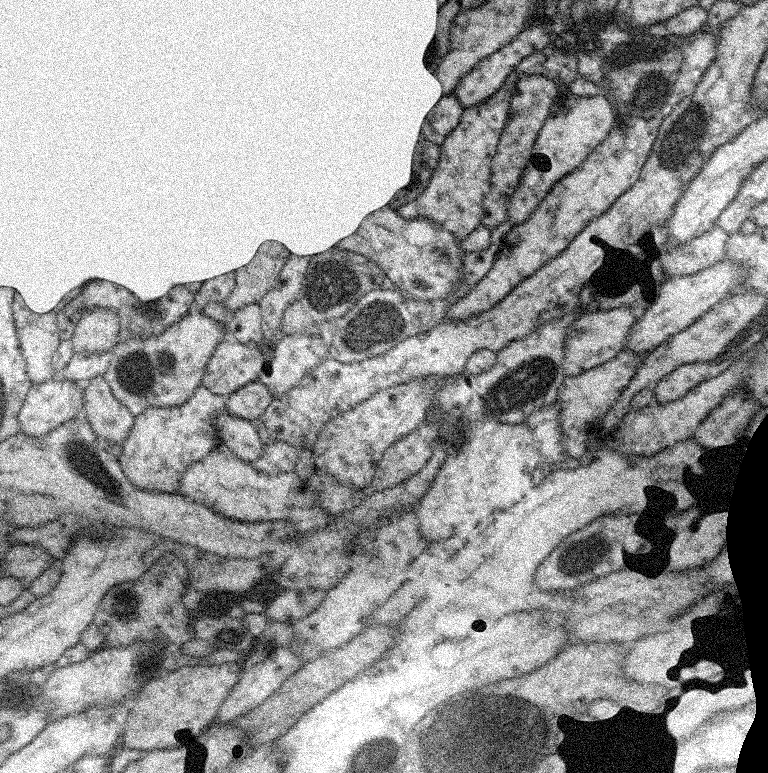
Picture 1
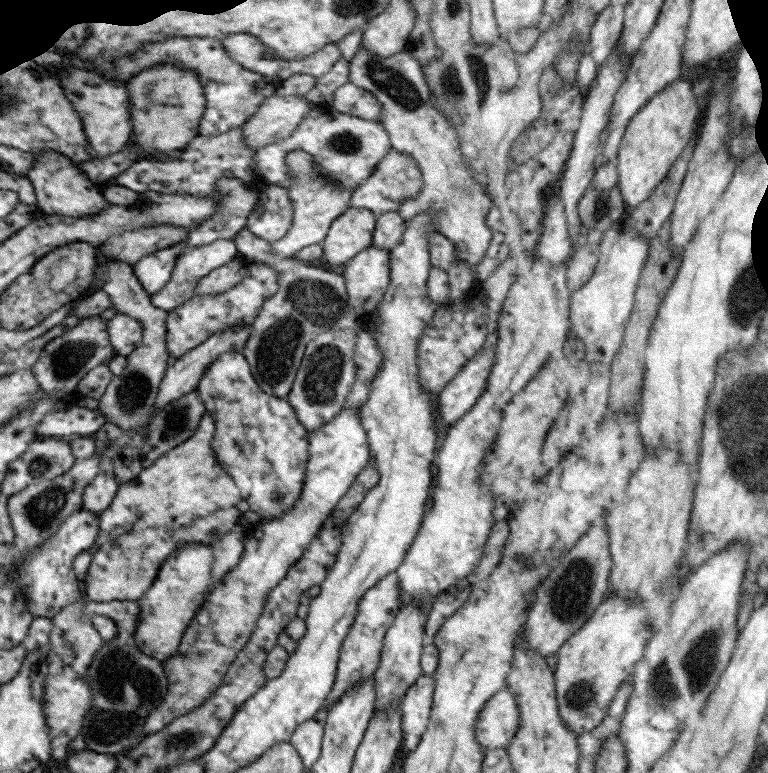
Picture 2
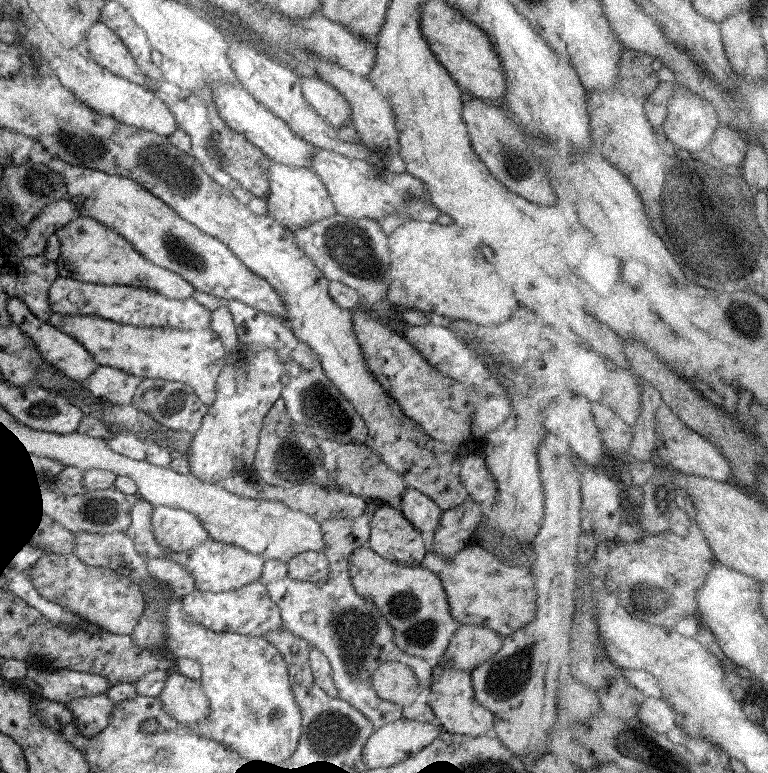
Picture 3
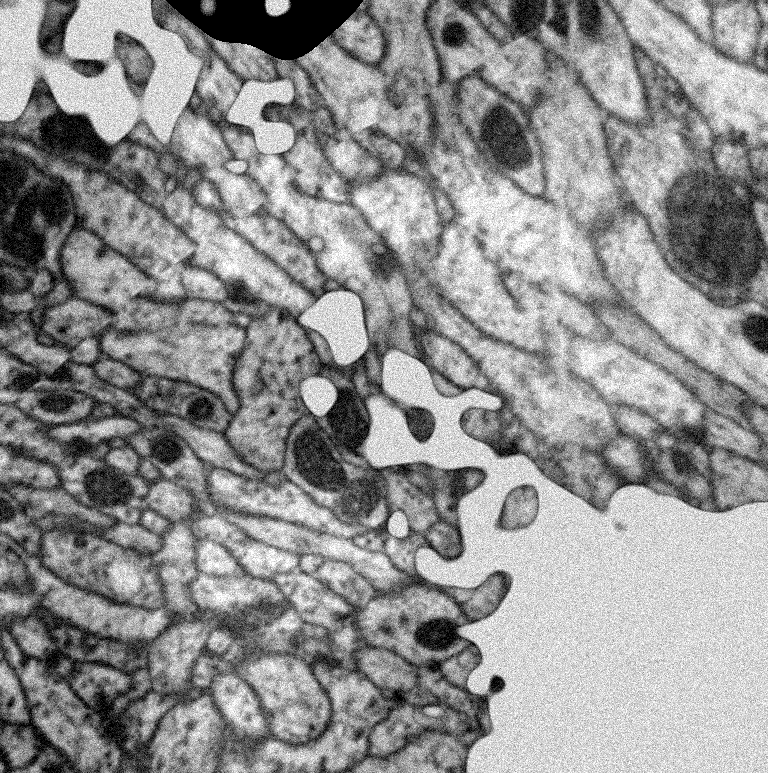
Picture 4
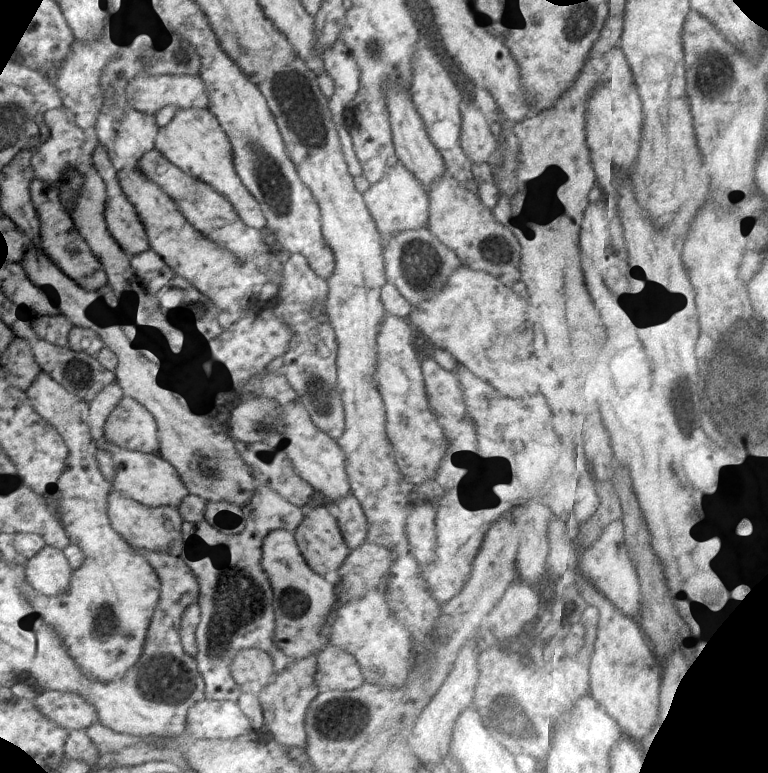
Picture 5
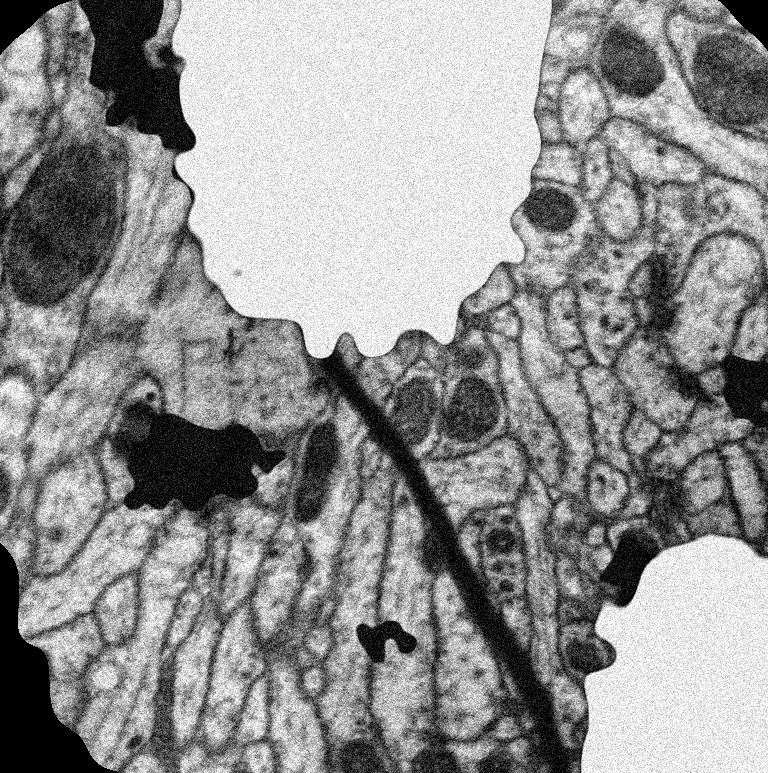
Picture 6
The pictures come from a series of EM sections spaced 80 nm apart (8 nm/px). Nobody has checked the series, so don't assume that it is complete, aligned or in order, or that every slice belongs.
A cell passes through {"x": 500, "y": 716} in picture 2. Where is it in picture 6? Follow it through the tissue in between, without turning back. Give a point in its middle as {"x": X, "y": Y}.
{"x": 116, "y": 612}

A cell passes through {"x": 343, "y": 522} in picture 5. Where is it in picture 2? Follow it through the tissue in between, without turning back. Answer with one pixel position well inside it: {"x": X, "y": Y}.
{"x": 388, "y": 230}

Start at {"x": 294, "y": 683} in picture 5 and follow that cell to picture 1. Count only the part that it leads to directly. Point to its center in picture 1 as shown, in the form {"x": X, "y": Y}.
{"x": 48, "y": 404}

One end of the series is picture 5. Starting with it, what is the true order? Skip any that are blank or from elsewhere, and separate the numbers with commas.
5, 3, 1, 6, 4, 2

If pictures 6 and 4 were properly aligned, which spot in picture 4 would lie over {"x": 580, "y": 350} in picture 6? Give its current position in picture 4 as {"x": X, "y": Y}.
{"x": 311, "y": 571}

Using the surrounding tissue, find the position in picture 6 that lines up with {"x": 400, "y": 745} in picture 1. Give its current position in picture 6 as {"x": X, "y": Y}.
{"x": 122, "y": 141}

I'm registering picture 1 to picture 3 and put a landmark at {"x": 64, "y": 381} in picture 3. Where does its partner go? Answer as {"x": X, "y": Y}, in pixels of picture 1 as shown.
{"x": 452, "y": 74}

